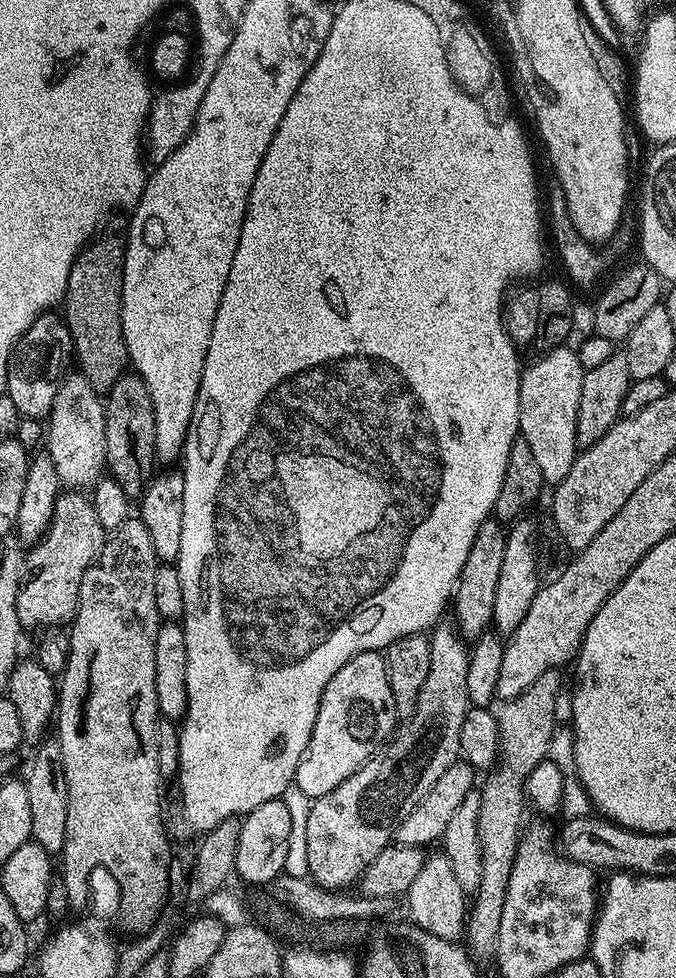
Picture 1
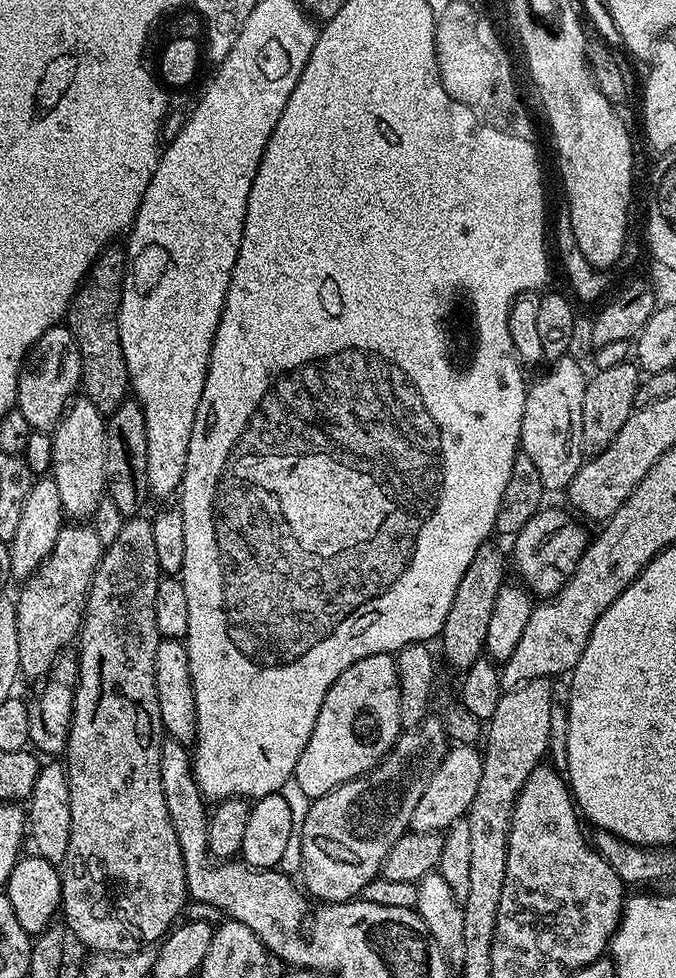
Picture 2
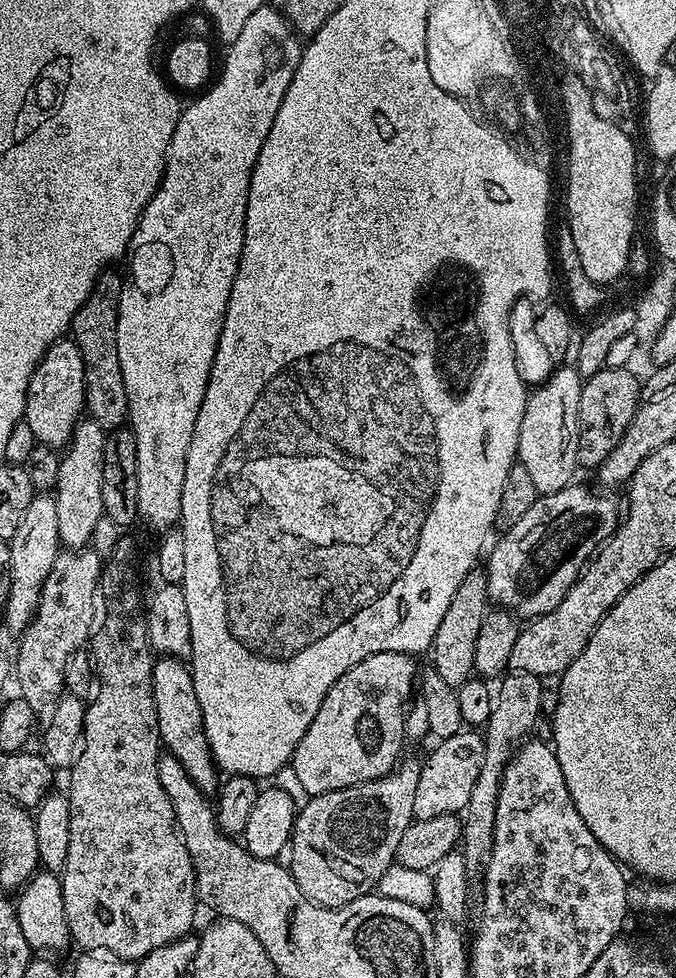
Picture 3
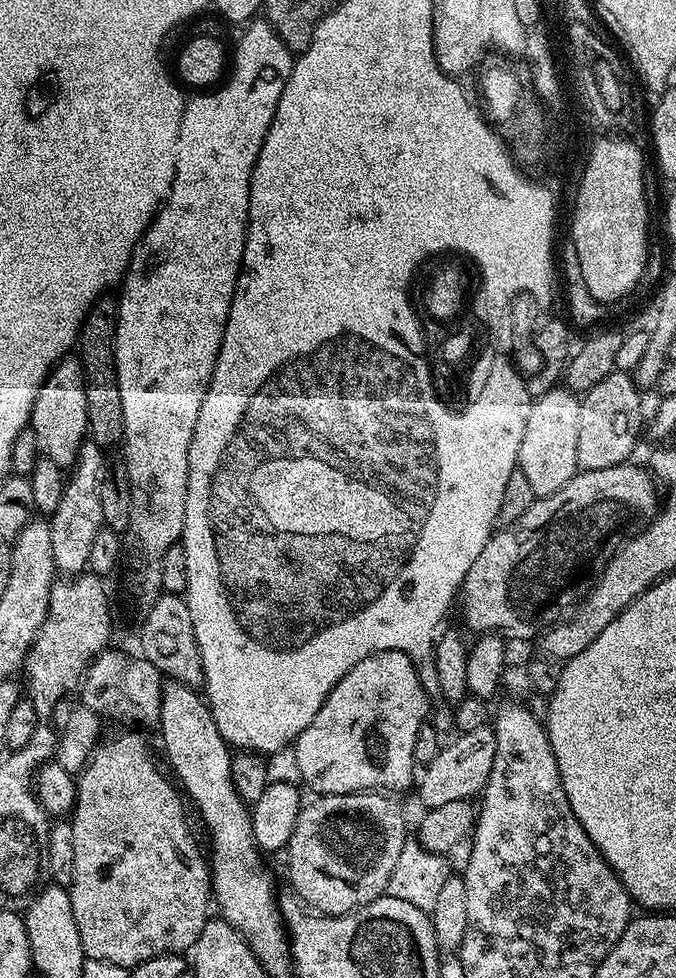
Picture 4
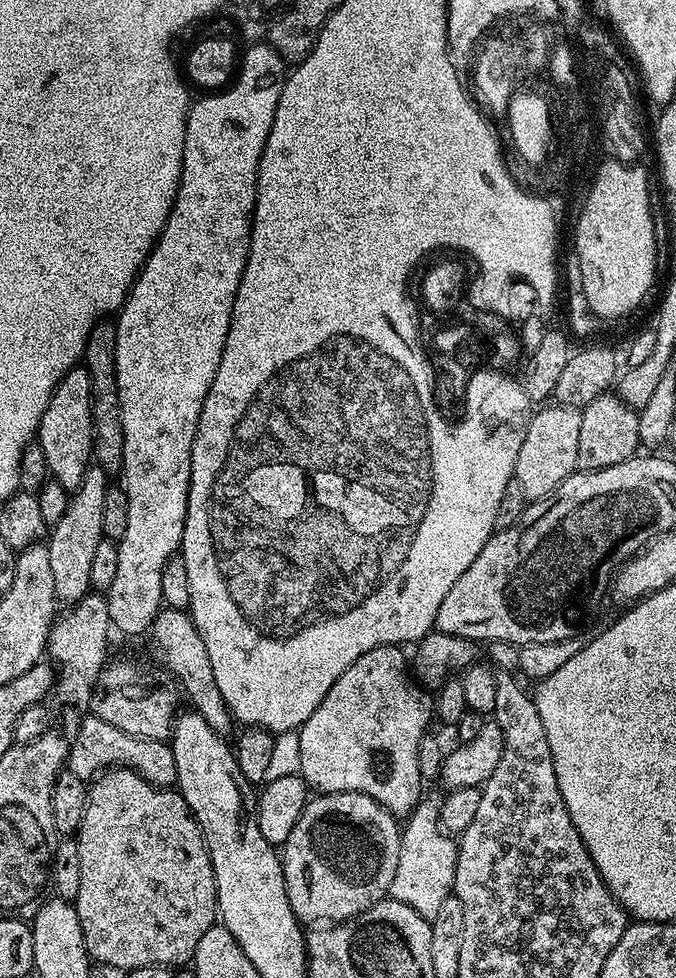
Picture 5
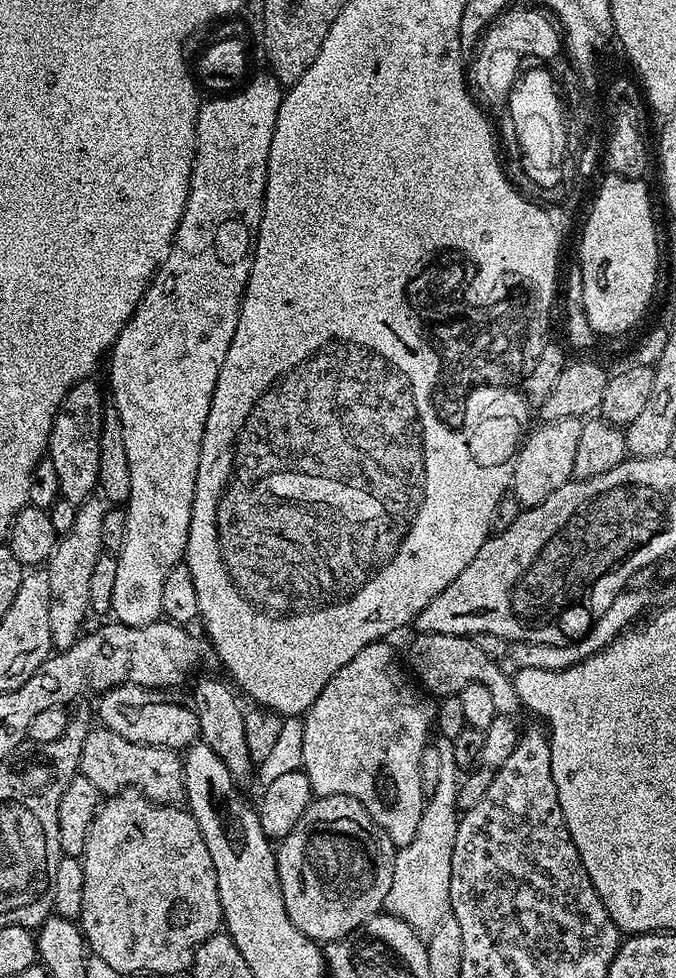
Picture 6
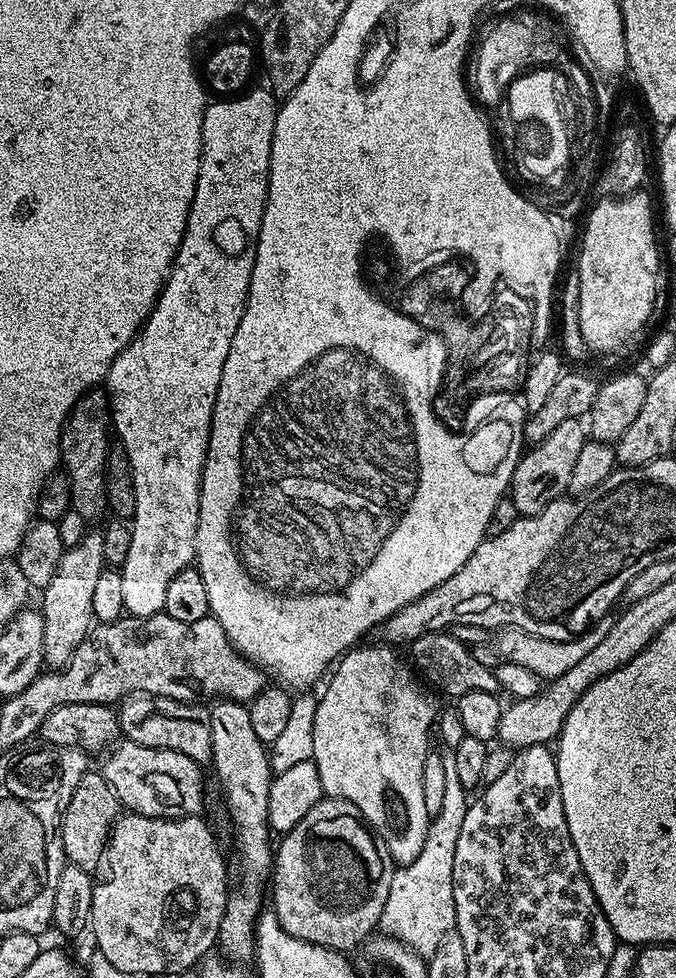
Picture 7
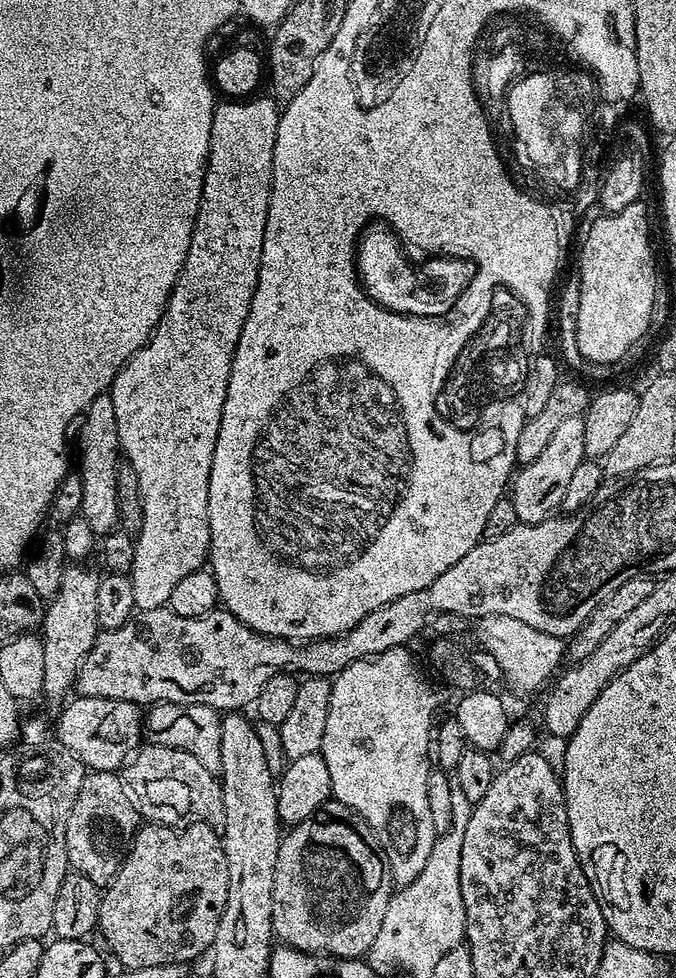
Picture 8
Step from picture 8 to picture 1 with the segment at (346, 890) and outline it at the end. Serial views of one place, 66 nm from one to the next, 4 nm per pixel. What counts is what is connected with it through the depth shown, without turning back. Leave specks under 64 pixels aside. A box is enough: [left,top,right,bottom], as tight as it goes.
[306,622,470,890]

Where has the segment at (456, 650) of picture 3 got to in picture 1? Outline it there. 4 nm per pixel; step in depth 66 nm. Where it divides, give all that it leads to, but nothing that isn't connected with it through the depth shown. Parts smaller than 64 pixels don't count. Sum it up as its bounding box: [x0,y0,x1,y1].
[454,518,506,642]

